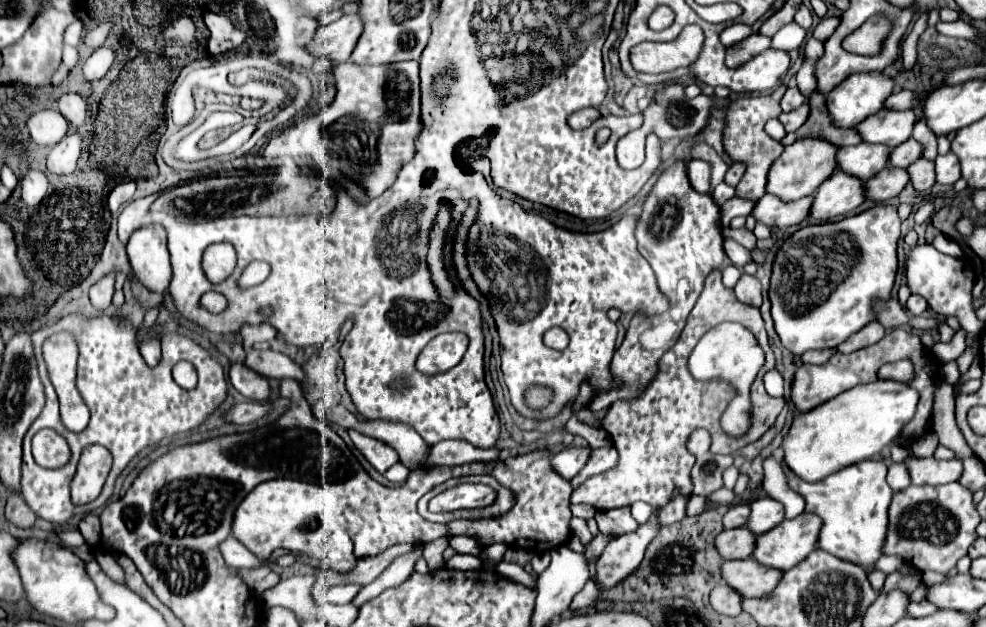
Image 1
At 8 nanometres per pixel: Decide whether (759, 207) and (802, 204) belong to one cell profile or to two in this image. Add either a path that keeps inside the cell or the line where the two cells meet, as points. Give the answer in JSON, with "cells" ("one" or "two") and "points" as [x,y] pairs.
{"cells":"one","points":[[771,212]]}

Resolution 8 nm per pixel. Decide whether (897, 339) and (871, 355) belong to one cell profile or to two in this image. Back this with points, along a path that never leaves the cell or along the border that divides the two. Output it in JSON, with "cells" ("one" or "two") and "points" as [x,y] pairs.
{"cells":"one","points":[[888,353]]}

